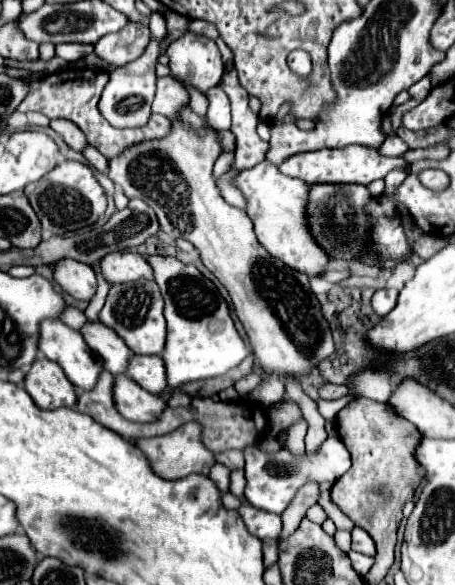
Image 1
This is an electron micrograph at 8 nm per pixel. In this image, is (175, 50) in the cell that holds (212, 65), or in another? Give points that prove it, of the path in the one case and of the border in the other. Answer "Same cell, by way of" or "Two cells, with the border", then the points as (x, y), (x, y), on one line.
Same cell, by way of (209, 66), (200, 62)

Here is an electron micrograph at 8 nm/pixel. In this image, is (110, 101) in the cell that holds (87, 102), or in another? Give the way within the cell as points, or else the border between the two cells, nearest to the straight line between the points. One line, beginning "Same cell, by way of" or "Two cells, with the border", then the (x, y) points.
Two cells, with the border (109, 71), (109, 82), (105, 85), (100, 96), (98, 108), (101, 115), (111, 125), (119, 129), (142, 127), (147, 124), (152, 113)

